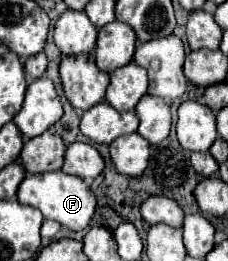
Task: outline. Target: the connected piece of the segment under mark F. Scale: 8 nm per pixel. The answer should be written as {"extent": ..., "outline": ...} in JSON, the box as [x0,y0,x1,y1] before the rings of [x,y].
{"extent":[18,171,96,231],"outline":[[[50,171],[50,173],[38,173],[38,175],[28,173],[18,187],[18,201],[22,205],[30,205],[38,209],[44,215],[44,219],[58,221],[60,225],[72,231],[86,229],[96,209],[96,197],[92,189],[80,177],[74,177],[62,171]]]}

